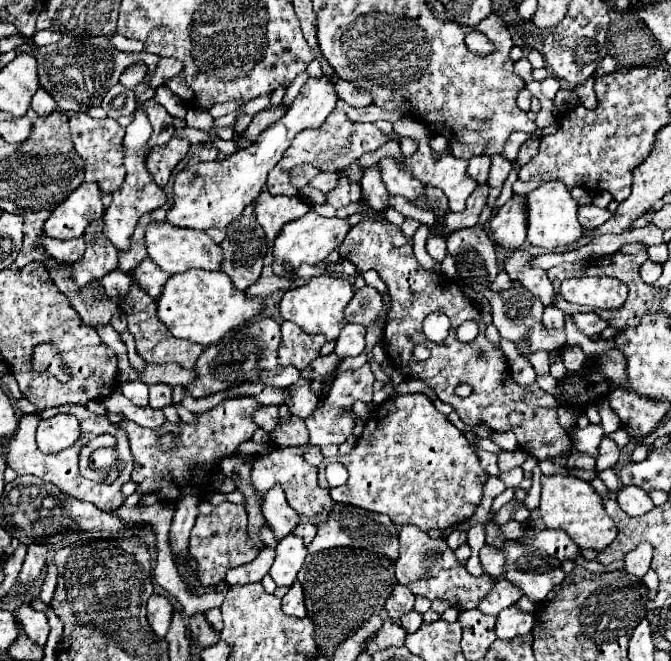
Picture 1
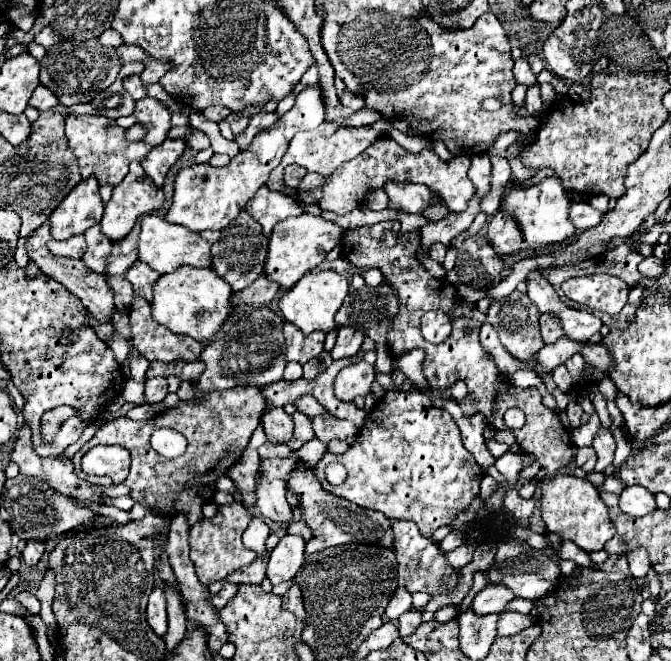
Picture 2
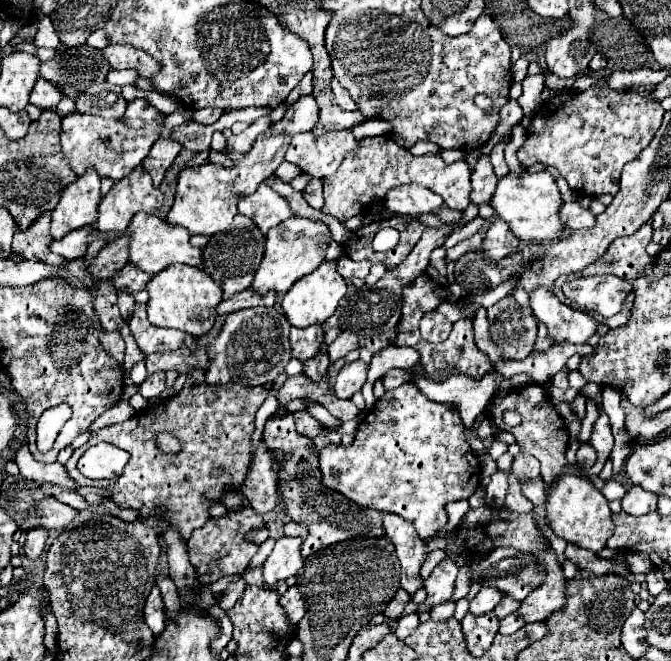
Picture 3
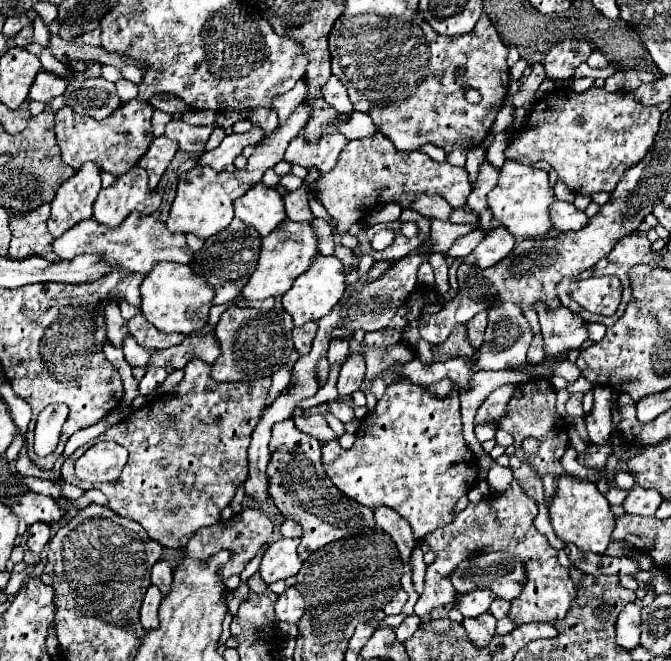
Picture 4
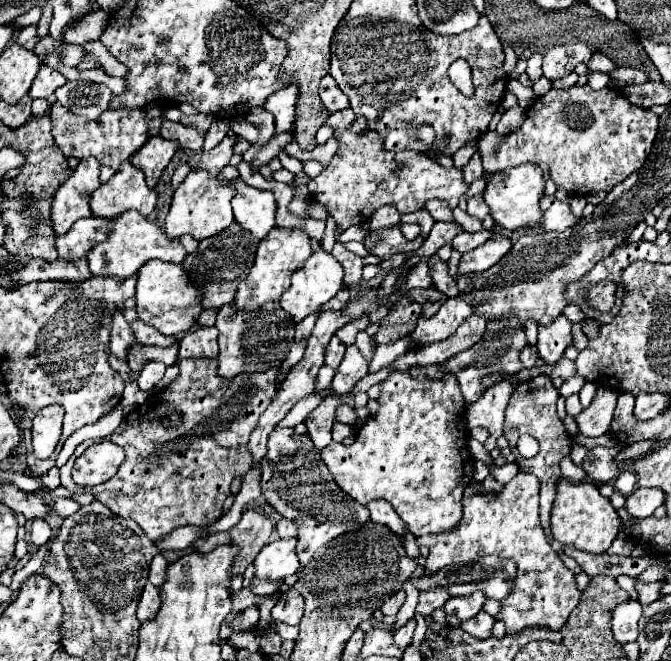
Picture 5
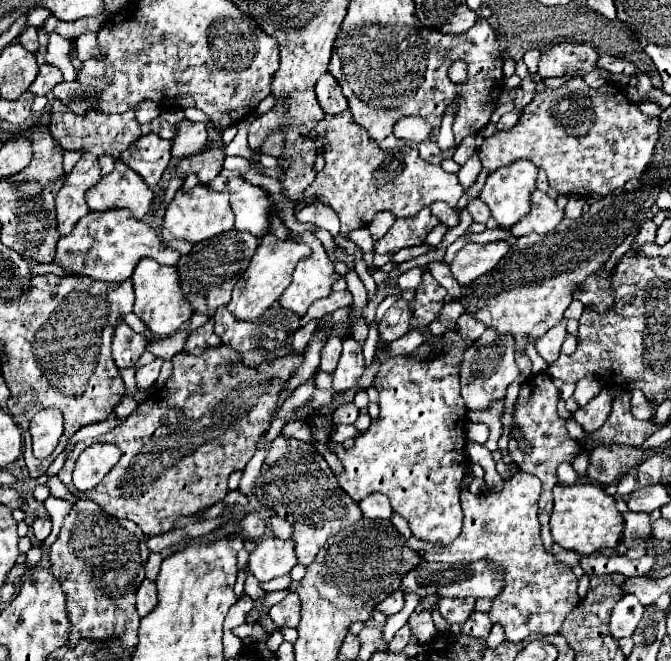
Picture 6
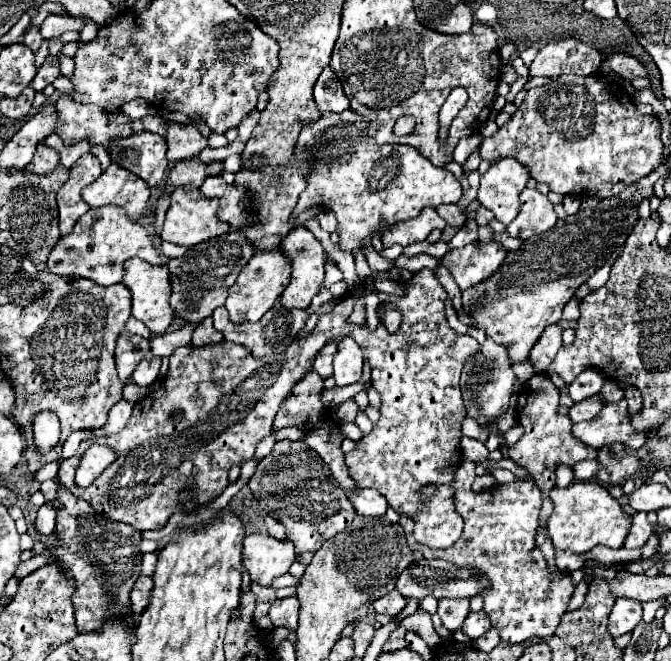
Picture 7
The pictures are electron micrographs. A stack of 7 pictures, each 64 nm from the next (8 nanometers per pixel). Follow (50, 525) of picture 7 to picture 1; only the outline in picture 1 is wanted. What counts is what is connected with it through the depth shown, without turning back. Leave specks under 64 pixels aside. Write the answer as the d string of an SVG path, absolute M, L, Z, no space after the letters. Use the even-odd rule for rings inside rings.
M30 544L24 564L22 564L22 572L18 576L20 584L24 586L24 584L32 582L40 574L40 570L44 568L44 562L46 562L46 546L44 544Z

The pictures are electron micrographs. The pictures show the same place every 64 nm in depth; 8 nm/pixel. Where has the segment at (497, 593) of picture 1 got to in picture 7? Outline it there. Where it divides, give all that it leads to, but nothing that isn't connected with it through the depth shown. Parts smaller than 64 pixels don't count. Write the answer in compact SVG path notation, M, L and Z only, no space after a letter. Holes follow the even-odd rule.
M456 598L456 600L440 600L438 602L438 616L442 620L442 626L448 632L460 630L464 618L468 616L468 598Z

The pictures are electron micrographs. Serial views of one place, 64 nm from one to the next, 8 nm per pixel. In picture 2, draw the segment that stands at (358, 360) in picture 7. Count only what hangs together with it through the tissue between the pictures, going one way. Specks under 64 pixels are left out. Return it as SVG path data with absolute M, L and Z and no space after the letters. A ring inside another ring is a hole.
M356 362L342 368L334 382L336 398L342 402L352 402L356 396L366 396L374 380L374 368L366 362Z

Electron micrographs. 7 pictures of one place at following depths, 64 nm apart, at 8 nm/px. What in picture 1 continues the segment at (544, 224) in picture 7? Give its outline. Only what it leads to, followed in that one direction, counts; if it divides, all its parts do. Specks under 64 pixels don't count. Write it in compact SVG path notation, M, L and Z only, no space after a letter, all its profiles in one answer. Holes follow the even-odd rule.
M592 204L578 208L578 222L582 224L584 230L592 230L592 228L604 224L610 216L612 216L612 212L602 210L602 208L596 208L596 206L592 206Z

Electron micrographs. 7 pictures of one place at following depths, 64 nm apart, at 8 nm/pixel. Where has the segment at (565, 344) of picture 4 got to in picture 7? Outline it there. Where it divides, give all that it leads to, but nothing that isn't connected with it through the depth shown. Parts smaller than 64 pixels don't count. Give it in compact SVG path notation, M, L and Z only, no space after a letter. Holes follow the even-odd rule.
M558 324L548 326L542 336L538 338L538 342L534 344L534 348L530 350L530 364L532 368L542 374L548 370L548 366L552 364L552 360L556 358L556 352L562 346L562 328Z

